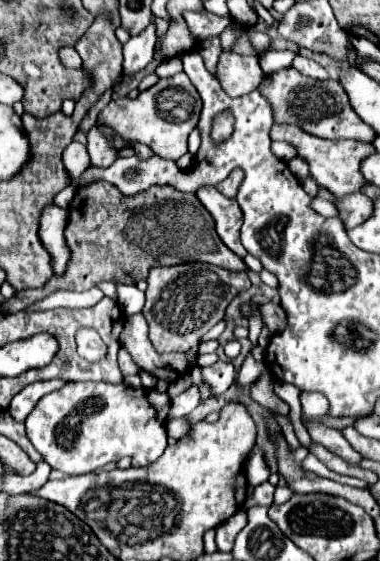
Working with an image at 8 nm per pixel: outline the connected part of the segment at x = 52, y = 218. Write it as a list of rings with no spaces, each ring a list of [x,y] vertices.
[[[47,206],[41,214],[41,226],[39,226],[39,236],[43,244],[47,244],[47,250],[53,258],[53,268],[55,274],[63,274],[65,264],[69,260],[69,248],[65,244],[63,230],[67,226],[67,212],[59,206]]]

